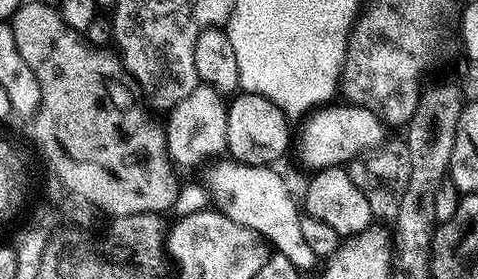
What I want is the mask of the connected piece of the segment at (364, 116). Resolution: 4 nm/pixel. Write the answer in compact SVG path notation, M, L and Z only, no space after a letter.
M328 103L315 108L301 122L298 135L300 159L308 171L337 168L348 164L367 150L376 149L386 139L380 117L368 108L351 103Z

